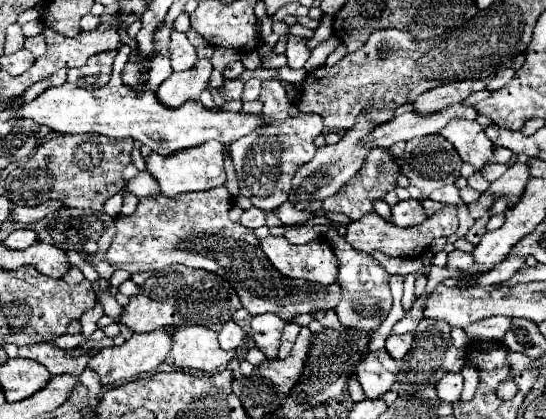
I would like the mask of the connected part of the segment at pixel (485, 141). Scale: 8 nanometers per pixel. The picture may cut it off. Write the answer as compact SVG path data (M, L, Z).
M456 119L454 123L446 125L440 135L450 139L464 163L470 163L478 171L490 165L490 159L494 155L494 143L486 137L478 121Z

